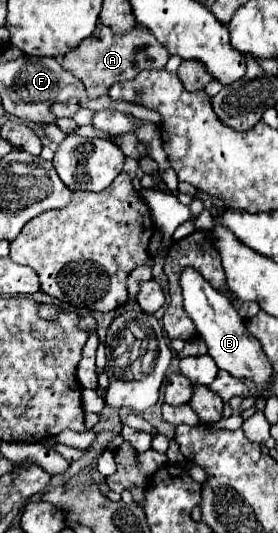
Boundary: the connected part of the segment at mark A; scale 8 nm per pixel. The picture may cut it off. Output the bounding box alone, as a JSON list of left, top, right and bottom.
[62,24,170,100]

